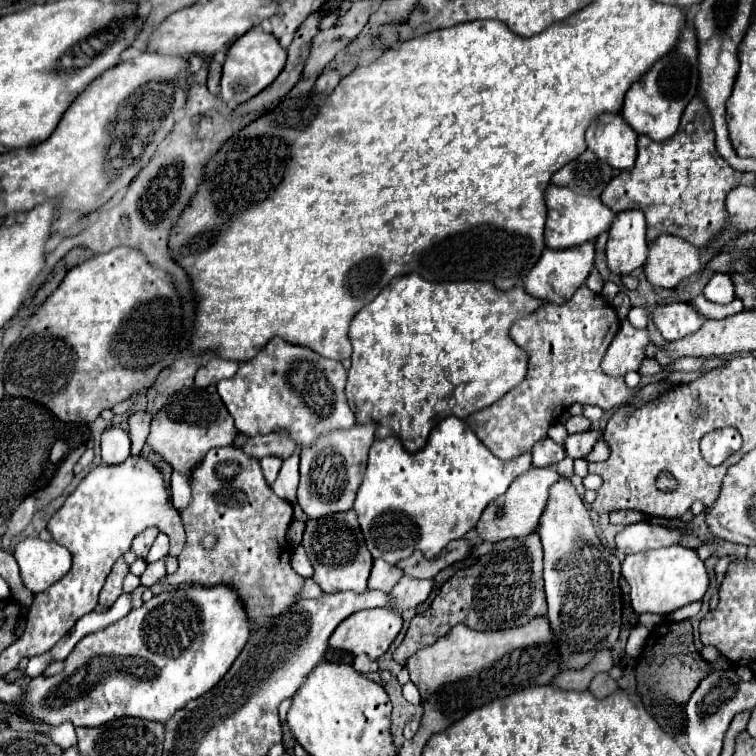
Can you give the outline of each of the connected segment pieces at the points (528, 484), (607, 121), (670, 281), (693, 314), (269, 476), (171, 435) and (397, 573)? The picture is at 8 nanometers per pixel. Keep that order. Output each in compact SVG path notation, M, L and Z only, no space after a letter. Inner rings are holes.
M548 466L548 468L530 468L528 472L524 472L524 476L518 476L508 492L504 496L498 496L496 500L492 500L486 510L482 512L480 522L476 524L478 534L484 540L504 540L504 538L524 538L528 534L532 534L538 526L538 520L542 516L542 512L546 510L548 498L550 498L550 488L552 484L556 484L562 478L562 474Z
M602 114L586 130L586 146L616 170L630 170L636 162L636 134L620 114Z
M662 236L650 244L644 270L648 282L672 290L682 280L698 274L702 266L702 254L696 246L678 236Z
M674 302L662 308L656 308L652 312L652 318L654 318L656 328L668 342L680 340L696 332L704 324L704 318L686 302Z
M262 458L260 460L260 466L262 466L262 472L264 472L264 478L268 484L274 484L278 472L280 472L280 466L282 466L282 460L280 458Z
M182 388L172 396L168 404L154 416L150 424L150 434L146 444L158 452L172 470L190 476L190 472L200 464L204 454L218 446L230 446L236 436L234 420L224 408L224 402L216 392L200 390L200 388Z
M374 560L372 572L370 572L370 582L368 588L372 590L382 590L382 592L390 592L394 588L394 584L404 576L404 570L388 564L384 560Z

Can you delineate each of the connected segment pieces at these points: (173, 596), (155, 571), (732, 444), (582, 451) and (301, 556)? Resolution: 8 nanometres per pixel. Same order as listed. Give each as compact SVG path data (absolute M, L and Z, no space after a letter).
M184 586L170 592L160 592L140 608L132 608L116 624L84 636L66 658L60 674L50 678L32 678L26 686L24 708L30 716L36 716L36 720L48 720L48 724L70 720L76 728L102 726L124 716L166 722L190 700L200 698L222 680L242 652L248 636L248 620L244 620L244 608L240 608L240 598L232 592L232 588Z
M158 560L158 562L154 562L154 564L148 564L146 572L144 572L140 578L142 578L142 584L144 584L144 586L154 586L164 574L166 574L166 570L164 570L164 560Z
M724 428L704 436L704 460L712 466L720 466L728 456L738 452L742 446L742 438L736 430Z
M588 430L588 432L582 432L582 434L570 434L564 442L566 456L570 456L574 460L576 458L586 458L592 452L598 438L600 438L598 430Z
M302 546L294 548L294 552L292 552L292 568L304 578L310 578L314 574L314 568L312 568L312 564L310 564L310 560L308 560Z

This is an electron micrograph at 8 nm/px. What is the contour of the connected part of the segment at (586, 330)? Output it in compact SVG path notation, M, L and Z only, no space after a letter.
M580 286L576 294L562 306L542 304L536 312L520 318L510 328L510 338L528 354L528 374L524 382L512 388L500 402L494 402L492 406L468 416L466 424L492 454L496 454L500 460L514 460L530 452L538 440L548 438L548 428L556 424L558 418L576 402L600 406L602 410L612 410L614 406L630 404L640 394L640 386L628 388L624 384L624 378L610 376L602 370L602 358L618 330L620 318L616 310L600 294L594 294L588 286Z

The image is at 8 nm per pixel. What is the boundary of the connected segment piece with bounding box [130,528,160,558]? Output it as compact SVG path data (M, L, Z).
M146 528L144 532L140 532L136 538L134 538L134 542L132 542L132 552L138 556L138 558L144 558L146 554L148 554L148 548L152 546L152 542L156 540L156 536L158 536L158 528Z

